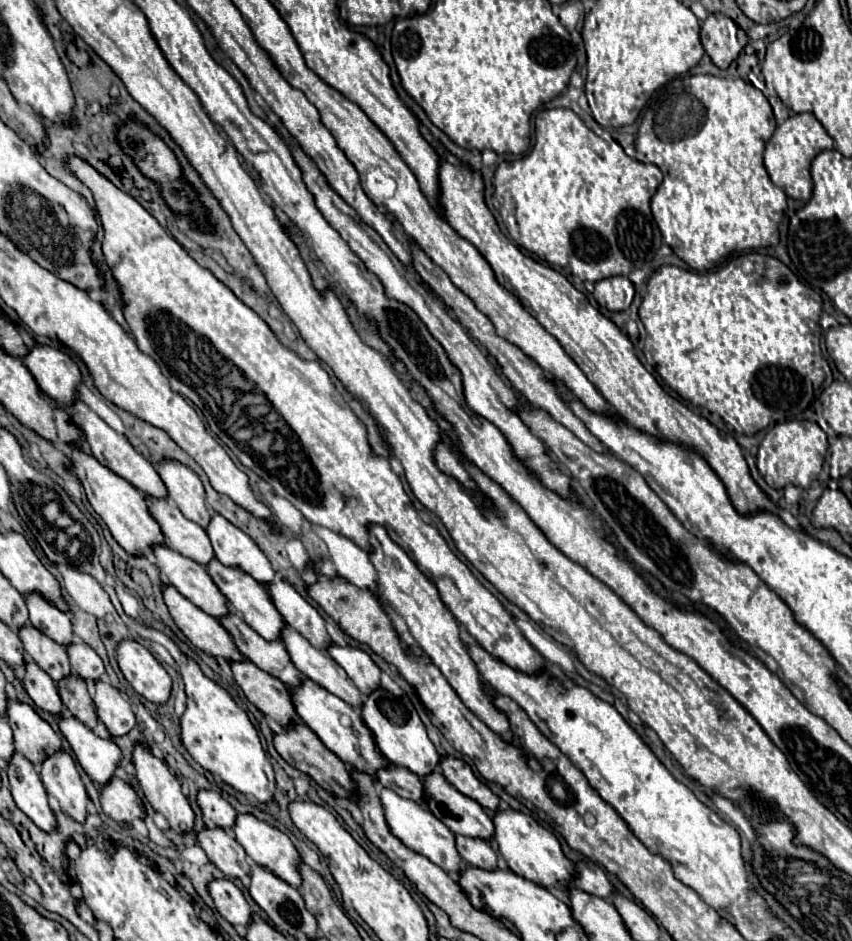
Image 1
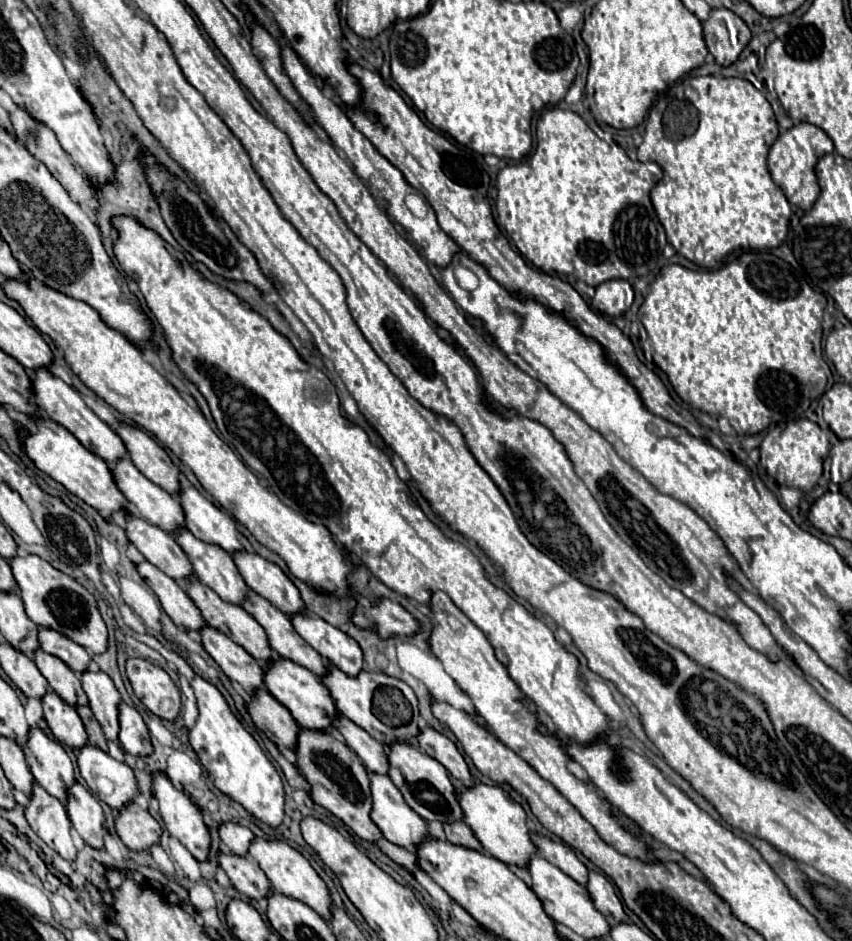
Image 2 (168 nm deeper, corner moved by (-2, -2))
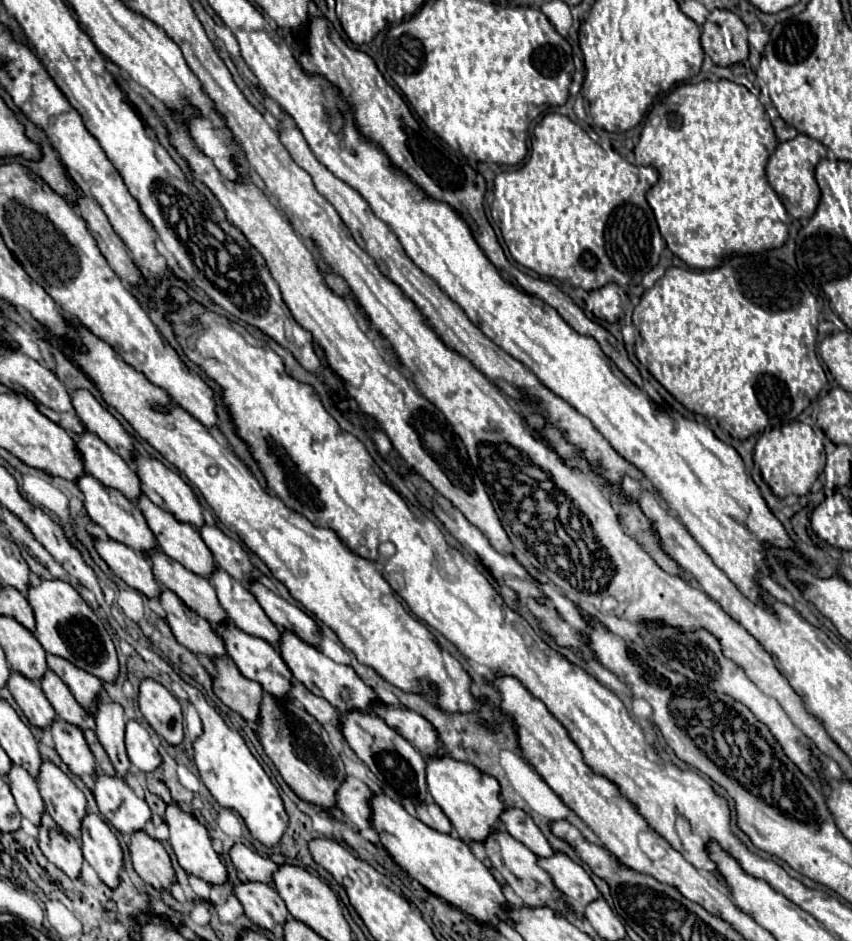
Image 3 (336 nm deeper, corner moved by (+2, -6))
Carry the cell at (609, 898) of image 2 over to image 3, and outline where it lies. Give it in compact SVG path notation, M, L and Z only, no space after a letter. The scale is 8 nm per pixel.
M555 852L551 858L539 858L539 866L551 874L555 886L569 898L579 914L583 914L585 908L601 896L583 866L561 852Z

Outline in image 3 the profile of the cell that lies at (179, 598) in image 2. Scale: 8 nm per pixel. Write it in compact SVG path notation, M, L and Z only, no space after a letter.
M95 538L95 546L97 546L97 552L101 554L101 558L109 564L109 568L121 580L125 580L131 588L137 588L139 592L143 592L147 598L159 600L161 586L153 576L151 562L143 554L139 554L139 552L131 550L129 546L115 542L115 540L103 542L103 540Z

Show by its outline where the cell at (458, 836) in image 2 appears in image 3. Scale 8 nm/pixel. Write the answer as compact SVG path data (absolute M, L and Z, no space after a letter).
M421 804L421 806L417 806L417 814L423 824L427 824L429 828L435 828L437 832L449 834L453 828L449 818L443 814L443 810L437 804Z

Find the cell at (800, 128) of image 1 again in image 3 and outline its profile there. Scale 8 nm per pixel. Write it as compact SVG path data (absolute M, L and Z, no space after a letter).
M797 134L791 140L779 142L775 152L771 154L771 158L767 162L767 180L791 216L795 216L795 218L813 216L819 196L821 196L819 186L815 182L815 166L821 158L825 158L825 154L827 154L827 148L819 140L809 138L807 134Z

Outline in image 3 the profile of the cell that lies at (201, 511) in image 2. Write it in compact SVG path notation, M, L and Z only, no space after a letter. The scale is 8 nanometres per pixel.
M137 454L137 458L133 460L133 466L137 470L137 476L141 478L141 488L143 488L143 494L153 502L157 504L159 508L163 508L165 512L171 512L171 516L175 516L175 520L179 522L187 522L191 524L193 528L201 530L205 526L205 518L203 518L203 510L201 510L201 504L195 496L195 492L191 490L191 486L173 470L169 470L165 464L161 464L159 460L155 458L145 458L141 454Z

